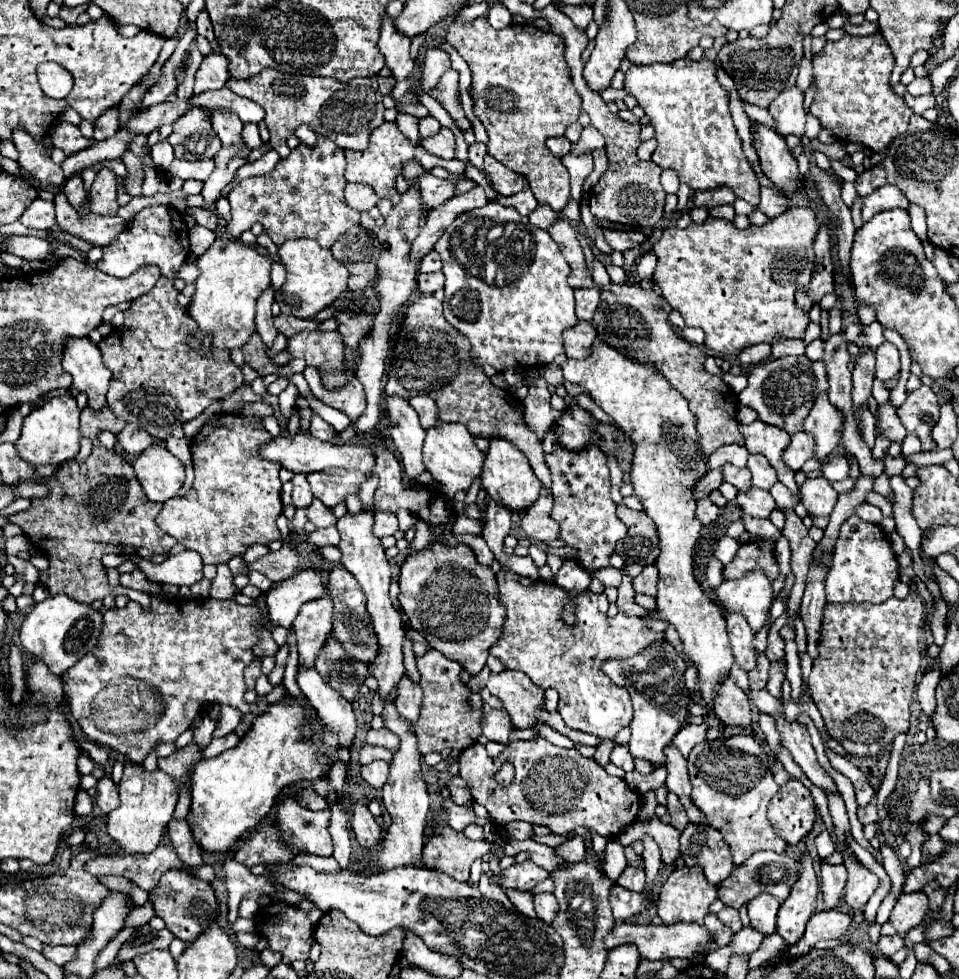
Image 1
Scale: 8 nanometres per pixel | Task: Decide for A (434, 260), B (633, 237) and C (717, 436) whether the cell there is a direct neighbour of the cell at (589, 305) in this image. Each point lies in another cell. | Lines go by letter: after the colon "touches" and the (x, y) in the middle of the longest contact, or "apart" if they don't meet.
A: apart
B: apart
C: touches (597, 304)

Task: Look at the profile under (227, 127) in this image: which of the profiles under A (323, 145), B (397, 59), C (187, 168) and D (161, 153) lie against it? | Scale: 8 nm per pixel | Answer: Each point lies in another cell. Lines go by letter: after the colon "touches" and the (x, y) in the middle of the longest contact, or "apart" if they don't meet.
A: apart
B: apart
C: apart
D: apart

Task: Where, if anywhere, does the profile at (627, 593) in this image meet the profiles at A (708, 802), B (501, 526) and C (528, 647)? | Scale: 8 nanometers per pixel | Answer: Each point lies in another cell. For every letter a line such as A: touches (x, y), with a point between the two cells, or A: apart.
A: apart
B: apart
C: touches (630, 615)

